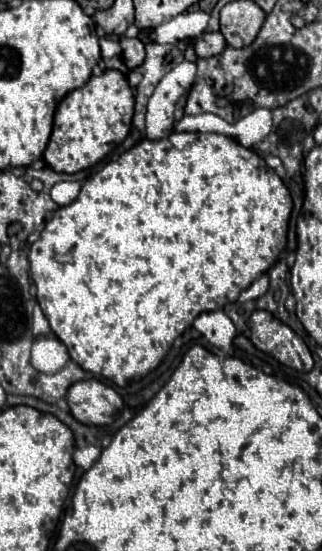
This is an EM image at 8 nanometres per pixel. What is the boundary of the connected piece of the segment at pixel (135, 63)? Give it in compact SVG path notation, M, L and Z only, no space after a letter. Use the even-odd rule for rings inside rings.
M122 37L120 47L122 47L122 59L124 59L124 63L130 71L142 65L142 61L144 61L144 43L140 39Z

